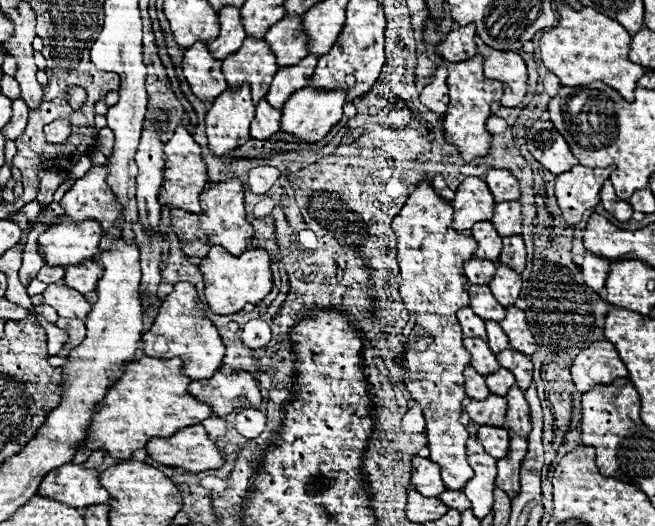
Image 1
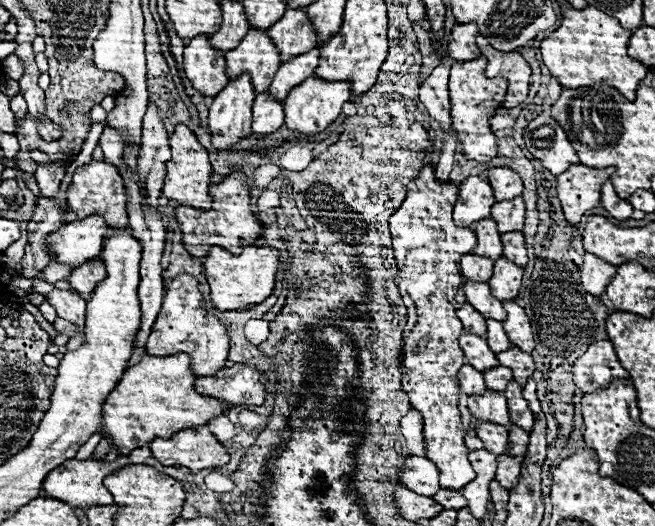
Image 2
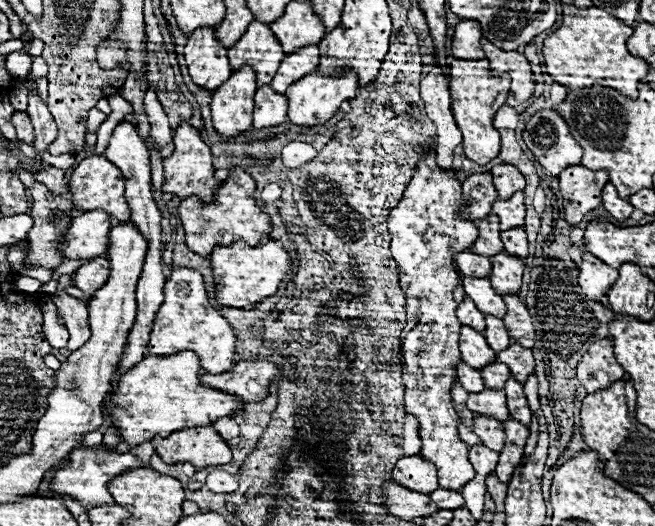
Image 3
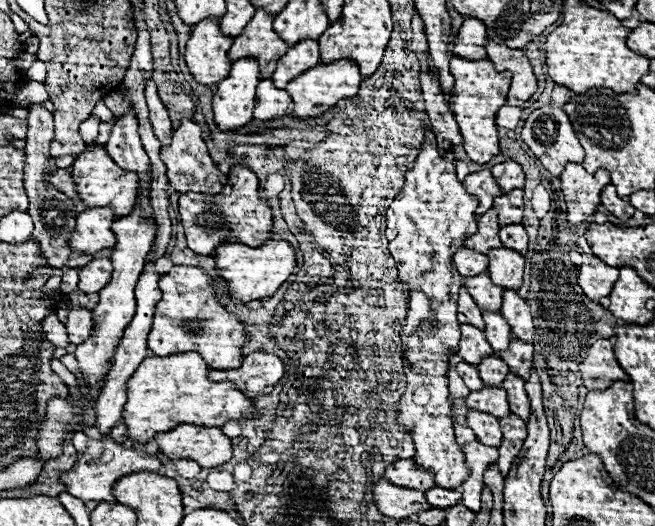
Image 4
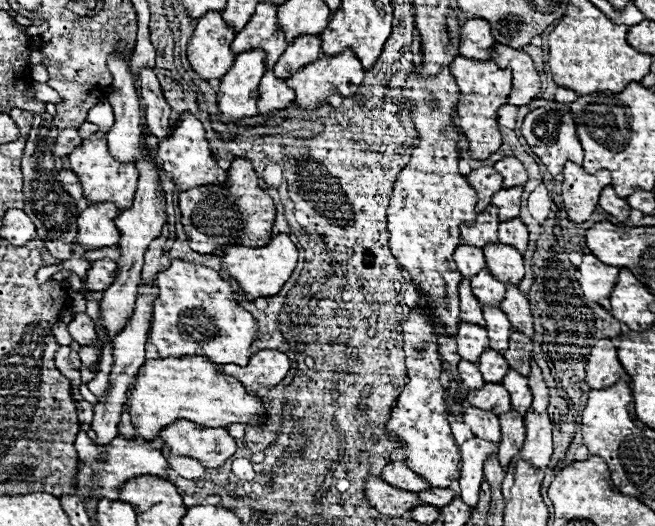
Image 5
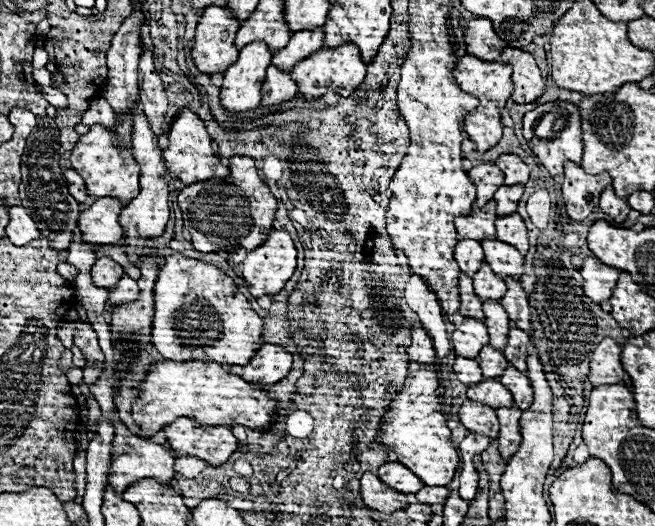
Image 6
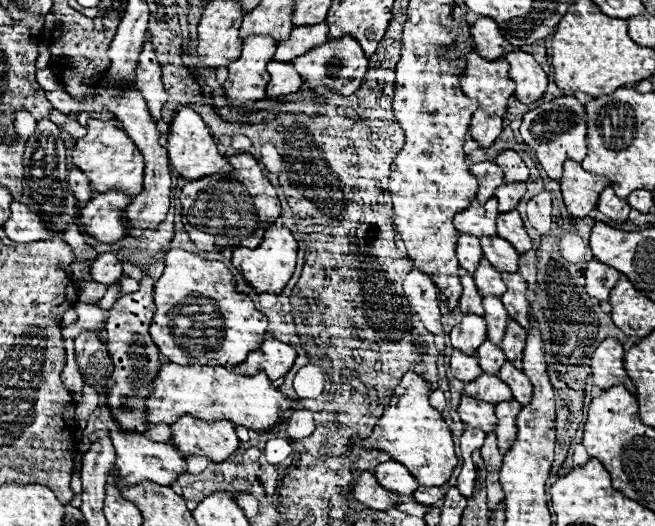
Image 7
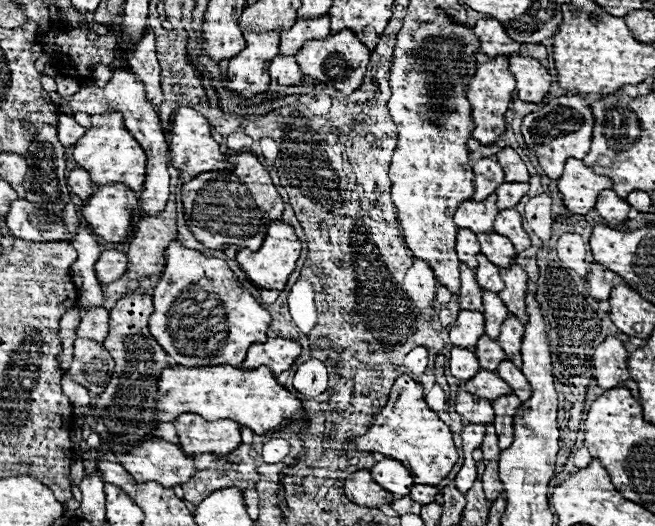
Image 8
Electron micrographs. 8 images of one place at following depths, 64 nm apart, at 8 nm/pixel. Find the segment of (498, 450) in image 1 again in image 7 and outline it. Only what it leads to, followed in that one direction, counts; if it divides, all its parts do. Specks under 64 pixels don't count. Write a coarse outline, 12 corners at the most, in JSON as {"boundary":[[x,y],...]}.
{"boundary":[[462,396],[458,416],[484,434],[496,430],[494,406]]}

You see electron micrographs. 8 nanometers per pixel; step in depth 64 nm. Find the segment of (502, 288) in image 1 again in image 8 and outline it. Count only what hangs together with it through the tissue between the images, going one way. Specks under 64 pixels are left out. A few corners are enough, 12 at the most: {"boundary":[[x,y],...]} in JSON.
{"boundary":[[478,234],[482,254],[498,268],[514,264],[516,250],[506,236]]}

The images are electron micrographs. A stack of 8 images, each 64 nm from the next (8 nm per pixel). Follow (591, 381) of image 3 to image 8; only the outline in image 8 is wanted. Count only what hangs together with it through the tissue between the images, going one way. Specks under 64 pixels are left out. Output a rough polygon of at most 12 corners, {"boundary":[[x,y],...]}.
{"boundary":[[608,336],[594,352],[594,378],[604,390],[626,386],[624,344]]}

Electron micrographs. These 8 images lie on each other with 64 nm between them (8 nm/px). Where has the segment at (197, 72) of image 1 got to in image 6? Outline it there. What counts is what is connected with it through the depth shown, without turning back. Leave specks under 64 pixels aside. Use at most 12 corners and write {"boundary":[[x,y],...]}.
{"boundary":[[224,6],[204,10],[190,50],[202,74],[236,62],[236,28]]}

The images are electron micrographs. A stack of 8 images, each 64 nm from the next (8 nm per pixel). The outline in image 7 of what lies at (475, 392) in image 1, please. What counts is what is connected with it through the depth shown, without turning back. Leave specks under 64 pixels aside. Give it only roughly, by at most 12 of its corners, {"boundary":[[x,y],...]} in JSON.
{"boundary":[[454,350],[450,366],[454,378],[476,380],[482,368],[476,356]]}

